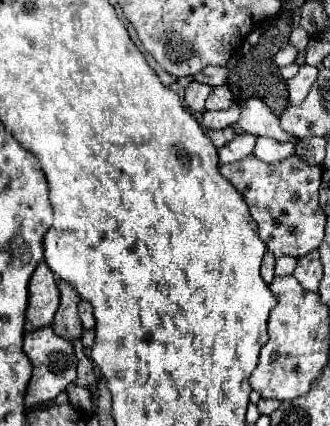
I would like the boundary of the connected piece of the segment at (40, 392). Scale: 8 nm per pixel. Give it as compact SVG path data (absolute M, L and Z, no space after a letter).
M42 327L38 331L30 331L24 335L24 353L32 361L32 377L24 395L24 405L28 409L38 407L42 403L52 401L58 393L62 393L74 379L76 379L76 355L68 341L62 341L62 337L54 335L50 327Z

